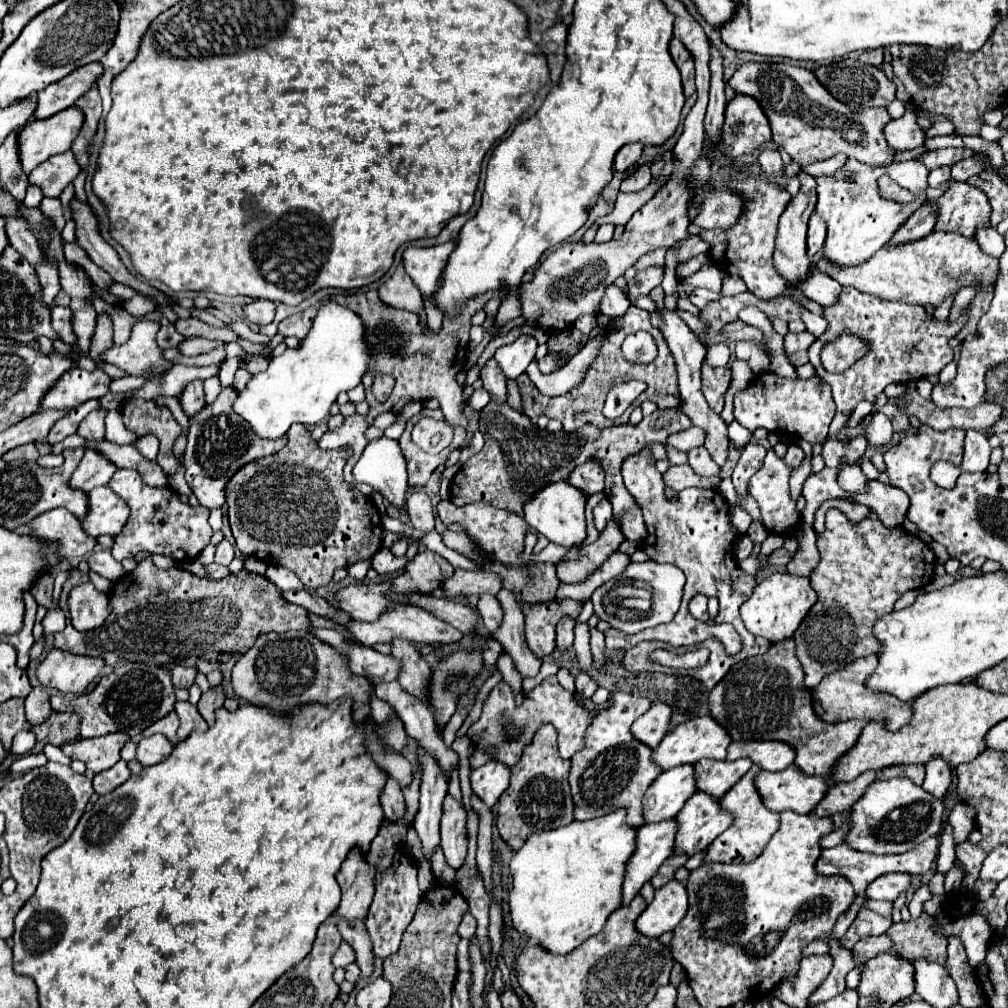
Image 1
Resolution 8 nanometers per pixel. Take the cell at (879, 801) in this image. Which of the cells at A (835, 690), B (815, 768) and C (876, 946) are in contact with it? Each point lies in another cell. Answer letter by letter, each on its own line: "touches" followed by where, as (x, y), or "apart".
A: apart
B: apart
C: apart

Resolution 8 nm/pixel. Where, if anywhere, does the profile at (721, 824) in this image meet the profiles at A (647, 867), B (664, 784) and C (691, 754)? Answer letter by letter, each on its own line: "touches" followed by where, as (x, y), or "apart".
A: touches (676, 833)
B: touches (684, 802)
C: apart

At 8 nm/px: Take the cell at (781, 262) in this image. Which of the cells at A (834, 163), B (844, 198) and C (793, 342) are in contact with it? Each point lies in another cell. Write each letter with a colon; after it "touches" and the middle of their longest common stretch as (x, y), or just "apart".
A: touches (808, 174)
B: touches (817, 194)
C: apart

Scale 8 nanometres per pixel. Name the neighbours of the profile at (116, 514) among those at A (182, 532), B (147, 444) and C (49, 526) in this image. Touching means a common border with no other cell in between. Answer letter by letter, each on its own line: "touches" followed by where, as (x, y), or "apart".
A: touches (125, 504)
B: apart
C: touches (84, 529)

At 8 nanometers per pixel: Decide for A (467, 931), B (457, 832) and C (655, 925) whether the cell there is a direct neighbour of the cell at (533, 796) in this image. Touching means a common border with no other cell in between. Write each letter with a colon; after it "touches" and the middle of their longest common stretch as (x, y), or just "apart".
A: apart
B: apart
C: apart

